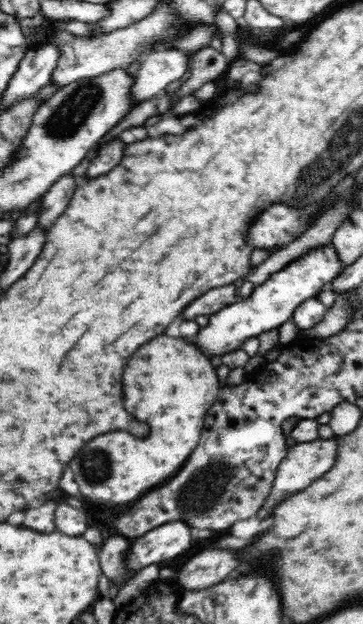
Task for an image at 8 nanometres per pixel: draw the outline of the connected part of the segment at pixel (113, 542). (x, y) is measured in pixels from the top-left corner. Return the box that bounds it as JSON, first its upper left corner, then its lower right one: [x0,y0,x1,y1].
[99,535,133,585]

